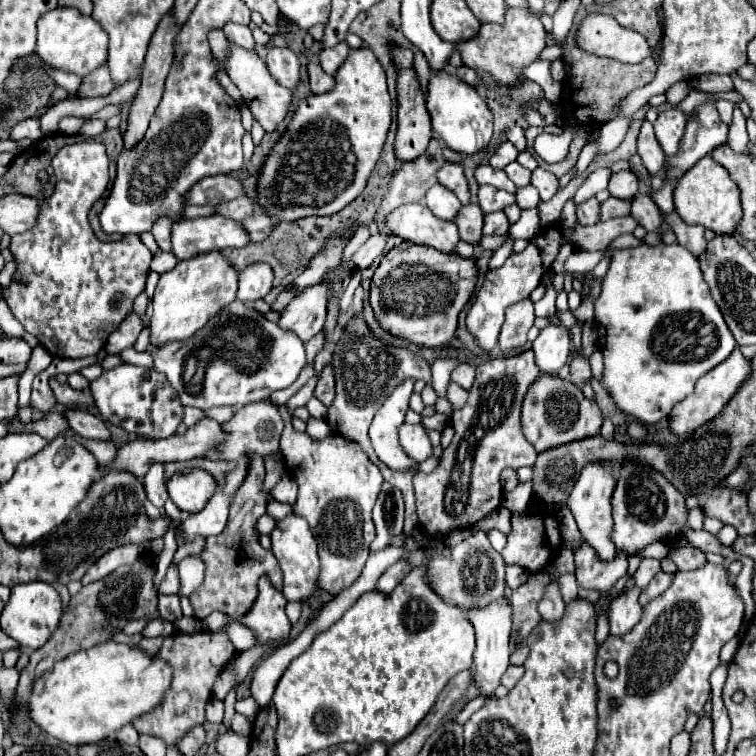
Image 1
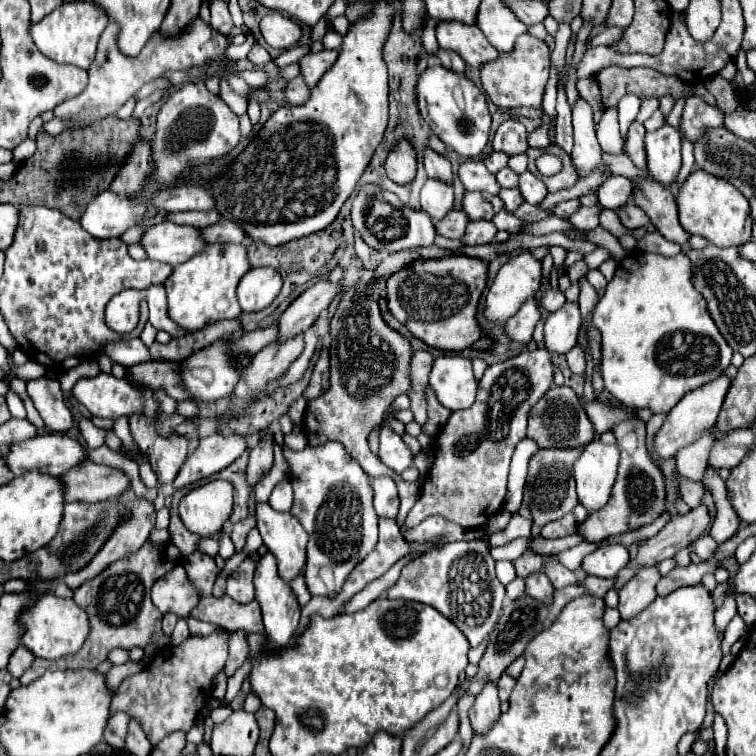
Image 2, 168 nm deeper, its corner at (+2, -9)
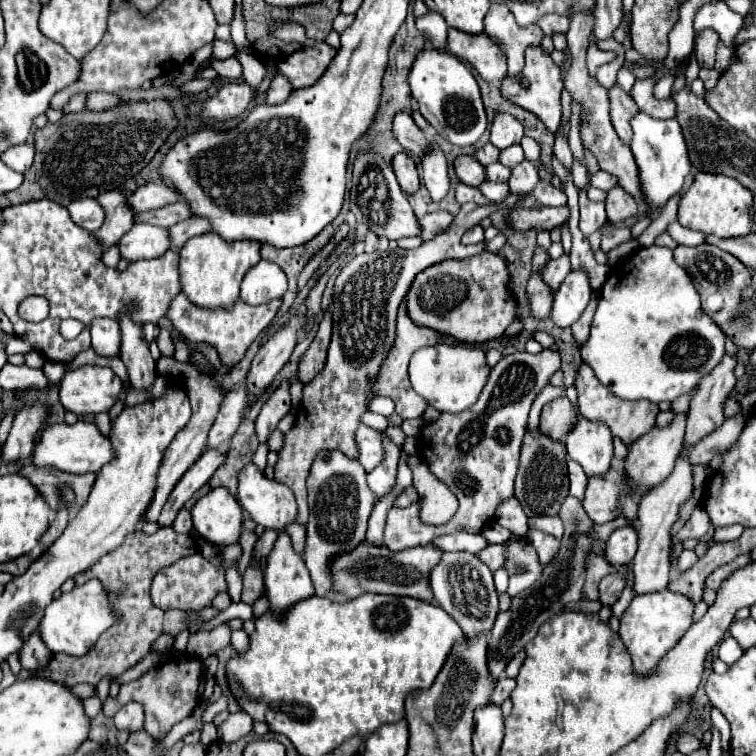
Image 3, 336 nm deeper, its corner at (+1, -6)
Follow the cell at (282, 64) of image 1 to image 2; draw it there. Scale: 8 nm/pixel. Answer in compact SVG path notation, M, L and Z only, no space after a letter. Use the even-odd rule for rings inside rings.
M247 68L247 70L241 72L241 76L251 86L263 86L263 88L267 88L271 84L271 78L269 78L269 74L263 68L251 68L251 70Z

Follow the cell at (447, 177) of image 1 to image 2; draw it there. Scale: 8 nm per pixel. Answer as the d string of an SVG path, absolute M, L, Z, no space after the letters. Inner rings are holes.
M425 150L423 162L425 162L425 172L427 172L429 178L441 180L441 182L445 182L445 184L453 184L451 162L449 162L445 156L441 156L441 154L433 152L433 150Z

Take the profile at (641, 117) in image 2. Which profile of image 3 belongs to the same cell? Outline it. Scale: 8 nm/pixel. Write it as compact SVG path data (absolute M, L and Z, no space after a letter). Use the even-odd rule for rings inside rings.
M664 75L658 83L656 83L656 97L658 99L664 99L664 97L670 97L672 95L672 83L674 83L674 75Z

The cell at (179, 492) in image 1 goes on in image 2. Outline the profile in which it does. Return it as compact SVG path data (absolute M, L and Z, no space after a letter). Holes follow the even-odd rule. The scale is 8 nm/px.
M213 480L179 500L179 518L199 536L215 536L233 510L233 484Z

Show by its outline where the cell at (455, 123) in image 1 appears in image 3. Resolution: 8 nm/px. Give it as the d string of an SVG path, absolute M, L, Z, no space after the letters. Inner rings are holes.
M430 47L422 49L412 63L408 83L412 97L418 101L420 113L434 125L438 135L458 147L474 145L482 137L486 131L486 113L482 107L480 89L472 71L456 55Z

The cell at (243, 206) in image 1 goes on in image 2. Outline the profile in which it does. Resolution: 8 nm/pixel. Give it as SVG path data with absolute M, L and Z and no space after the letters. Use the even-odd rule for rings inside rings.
M211 210L211 212L173 212L173 214L167 214L165 220L175 222L175 224L189 224L195 228L207 228L207 226L213 226L215 222L219 222L221 214L217 210Z

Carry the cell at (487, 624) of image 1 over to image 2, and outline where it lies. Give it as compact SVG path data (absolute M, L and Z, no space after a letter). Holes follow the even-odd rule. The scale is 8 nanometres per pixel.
M487 682L483 690L477 694L475 704L469 710L471 726L477 734L485 734L493 722L499 718L499 696L497 696L497 682Z

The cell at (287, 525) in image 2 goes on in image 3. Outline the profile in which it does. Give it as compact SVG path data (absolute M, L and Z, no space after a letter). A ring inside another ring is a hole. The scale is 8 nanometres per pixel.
M246 463L238 475L238 501L250 513L250 517L266 529L284 531L286 525L294 523L296 519L296 499L292 495L292 489L262 473L254 463Z

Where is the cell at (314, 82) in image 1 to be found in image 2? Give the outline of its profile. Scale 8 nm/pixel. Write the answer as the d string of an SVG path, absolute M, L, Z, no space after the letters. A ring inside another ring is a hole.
M297 76L297 78L293 78L293 80L289 82L285 94L287 94L287 102L289 102L289 104L293 104L293 106L301 106L303 102L309 100L309 96L311 96L311 88L305 84L303 76Z

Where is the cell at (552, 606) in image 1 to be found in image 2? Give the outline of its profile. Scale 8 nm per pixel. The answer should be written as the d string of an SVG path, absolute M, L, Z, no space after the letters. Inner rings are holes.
M541 572L541 574L533 574L531 578L525 580L525 592L531 598L535 598L535 600L543 602L545 606L549 606L553 602L553 592L555 590L553 590L549 578L545 576L545 572Z

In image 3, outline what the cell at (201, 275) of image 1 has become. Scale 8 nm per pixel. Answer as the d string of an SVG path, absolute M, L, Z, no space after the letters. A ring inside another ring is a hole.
M204 233L188 239L180 249L182 293L186 293L192 303L204 309L232 307L232 303L238 299L244 273L260 261L260 245L260 241L232 243L226 239L216 239L216 233Z

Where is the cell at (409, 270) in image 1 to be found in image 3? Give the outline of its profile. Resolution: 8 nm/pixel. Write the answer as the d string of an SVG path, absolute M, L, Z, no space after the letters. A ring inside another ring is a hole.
M480 253L468 259L456 259L456 261L442 261L438 265L428 267L428 271L422 271L408 295L406 295L406 307L408 313L412 317L414 323L418 325L426 325L432 327L444 335L452 335L464 343L486 343L492 339L498 339L504 335L506 327L516 319L516 299L514 295L510 295L510 273L508 273L508 265L506 259L502 259L496 253Z

